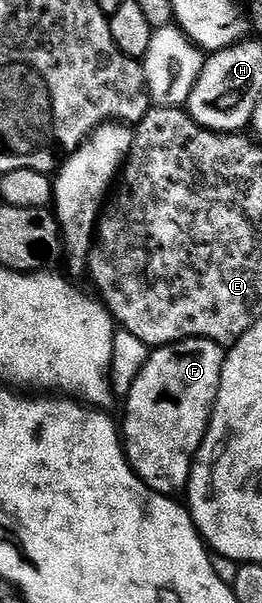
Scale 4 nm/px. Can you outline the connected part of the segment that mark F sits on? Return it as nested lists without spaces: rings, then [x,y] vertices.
[[[186,338],[184,342],[152,349],[137,380],[133,380],[131,390],[125,396],[127,415],[123,422],[121,418],[121,437],[123,448],[127,451],[127,462],[135,470],[135,475],[151,490],[168,496],[178,495],[178,490],[179,493],[186,491],[195,453],[199,451],[199,445],[211,425],[211,411],[215,408],[224,357],[224,347],[218,342],[208,338]]]

